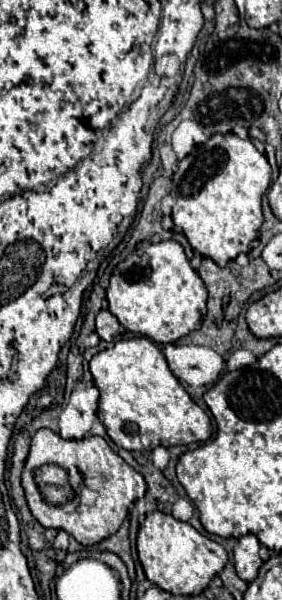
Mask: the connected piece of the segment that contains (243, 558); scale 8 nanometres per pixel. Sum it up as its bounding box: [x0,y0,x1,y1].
[233,534,263,582]

